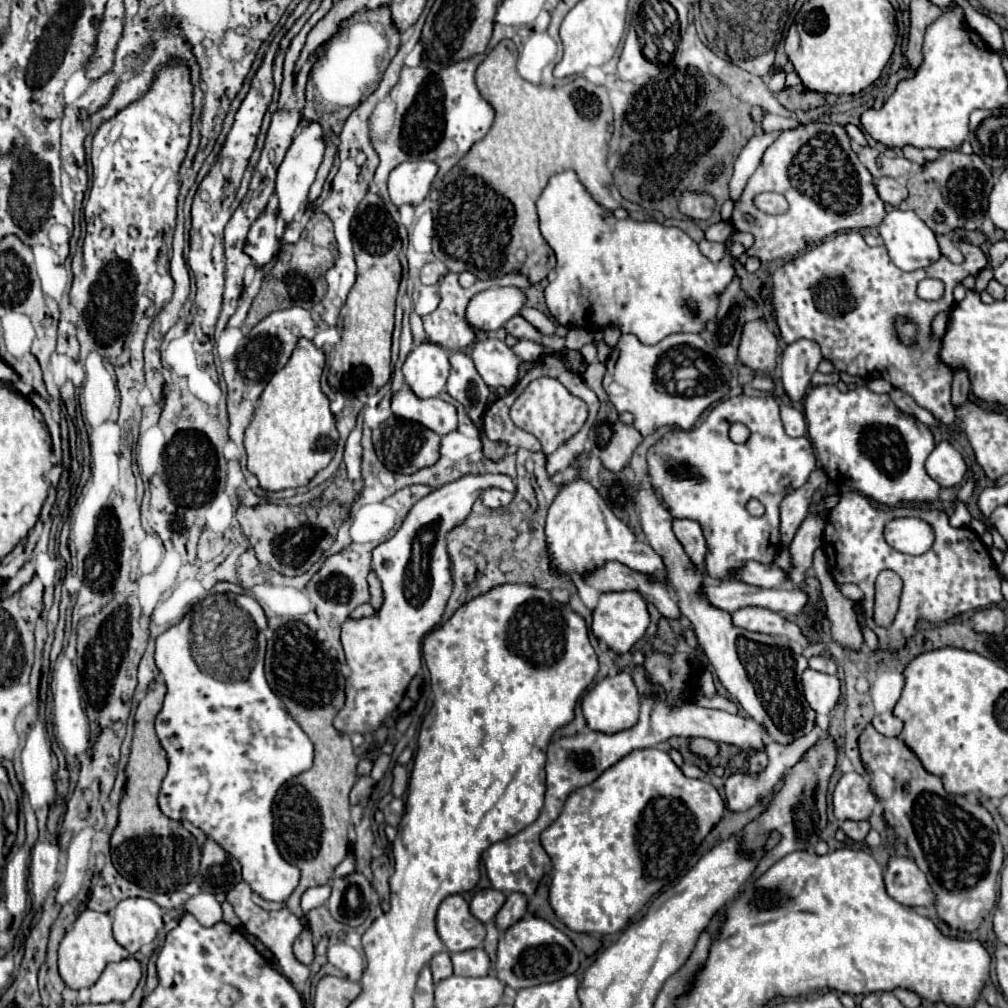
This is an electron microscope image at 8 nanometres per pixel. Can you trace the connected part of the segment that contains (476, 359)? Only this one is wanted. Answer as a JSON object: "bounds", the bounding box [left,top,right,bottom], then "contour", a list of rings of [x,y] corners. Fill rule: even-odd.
{"bounds":[471,339,519,389],"contour":[[[481,339],[471,347],[471,359],[475,363],[477,373],[489,387],[507,387],[511,389],[517,381],[519,359],[513,351],[499,339]]]}

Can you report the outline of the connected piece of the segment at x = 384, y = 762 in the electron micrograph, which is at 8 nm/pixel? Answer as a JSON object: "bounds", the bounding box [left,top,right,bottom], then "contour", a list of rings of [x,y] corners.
{"bounds":[370,755,390,781],"contour":[[[386,755],[386,757],[379,757],[374,763],[373,763],[373,768],[371,771],[370,776],[376,781],[380,781],[386,770],[388,769],[388,764],[390,763],[390,756]]]}

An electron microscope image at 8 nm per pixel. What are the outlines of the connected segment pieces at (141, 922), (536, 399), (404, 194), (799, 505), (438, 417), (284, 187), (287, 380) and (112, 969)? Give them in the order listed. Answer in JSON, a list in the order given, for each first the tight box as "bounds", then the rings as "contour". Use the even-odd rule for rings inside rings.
[{"bounds":[113,899,163,953],"contour":[[[123,899],[115,907],[113,935],[129,953],[137,953],[143,945],[155,939],[157,929],[163,927],[161,917],[163,909],[151,899]]]},{"bounds":[511,377,589,455],"contour":[[[539,377],[531,381],[531,385],[527,385],[527,389],[515,399],[511,407],[513,423],[519,429],[535,435],[545,455],[555,453],[565,441],[569,441],[583,427],[583,423],[587,421],[587,415],[589,415],[589,409],[585,401],[571,395],[561,381],[555,381],[551,377]]]},{"bounds":[389,161,437,205],"contour":[[[405,161],[397,165],[389,175],[389,195],[391,201],[399,205],[417,205],[421,203],[431,187],[433,177],[437,175],[437,165],[433,161]]]},{"bounds":[781,469,829,547],"contour":[[[821,469],[813,471],[809,481],[803,487],[795,489],[793,493],[789,493],[781,501],[781,545],[783,547],[789,547],[789,543],[793,541],[799,525],[803,523],[803,519],[809,513],[813,493],[817,493],[827,481],[829,479]]]},{"bounds":[391,387,457,435],"contour":[[[403,387],[393,395],[391,411],[397,417],[417,421],[439,435],[457,429],[457,411],[453,405],[445,403],[439,397],[419,399],[409,387]]]},{"bounds":[275,121,325,223],"contour":[[[311,121],[297,133],[297,137],[293,139],[293,143],[291,143],[291,147],[289,147],[279,171],[277,171],[275,191],[277,191],[277,197],[279,197],[279,217],[283,217],[285,223],[289,223],[299,213],[303,203],[307,201],[309,187],[315,181],[315,173],[317,173],[317,169],[323,161],[323,153],[325,153],[323,129],[317,121]]]},{"bounds":[245,339,337,491],"contour":[[[299,339],[287,365],[271,377],[271,381],[267,383],[265,391],[259,397],[259,405],[255,409],[253,421],[245,431],[245,449],[249,457],[247,469],[253,475],[257,475],[259,485],[267,491],[281,491],[287,487],[307,485],[313,479],[313,475],[323,467],[327,467],[335,455],[335,447],[337,447],[335,417],[329,409],[329,399],[319,385],[323,367],[325,367],[325,353],[319,347],[315,347],[313,341]]]},{"bounds":[91,957,141,1003],"contour":[[[129,957],[117,963],[111,963],[101,973],[99,981],[91,987],[93,1003],[109,1003],[109,1001],[127,1001],[135,991],[141,979],[141,965],[137,959]]]}]

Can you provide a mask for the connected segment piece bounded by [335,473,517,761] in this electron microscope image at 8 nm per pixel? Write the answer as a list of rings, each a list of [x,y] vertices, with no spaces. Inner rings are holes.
[[[501,473],[465,475],[465,477],[461,477],[453,483],[447,483],[443,487],[435,489],[433,493],[423,497],[419,503],[415,503],[413,509],[407,513],[399,531],[391,539],[387,539],[385,543],[381,543],[373,549],[373,571],[377,573],[377,577],[381,581],[383,605],[371,617],[361,617],[361,619],[349,617],[343,623],[341,643],[343,643],[343,651],[345,651],[345,659],[347,659],[347,665],[351,669],[351,675],[347,677],[347,683],[345,683],[345,705],[335,717],[335,729],[341,731],[341,733],[359,731],[359,733],[371,733],[373,735],[375,747],[373,747],[373,751],[365,751],[363,759],[375,761],[381,755],[379,749],[387,741],[385,719],[391,717],[391,713],[401,703],[411,679],[421,671],[421,643],[423,643],[425,635],[431,633],[441,623],[443,609],[445,609],[447,599],[451,595],[451,589],[453,589],[451,563],[449,563],[447,545],[445,545],[447,533],[455,525],[463,523],[467,519],[475,499],[485,489],[491,489],[491,487],[501,487],[501,489],[507,489],[511,493],[517,491],[515,481],[507,475],[501,475]]]

